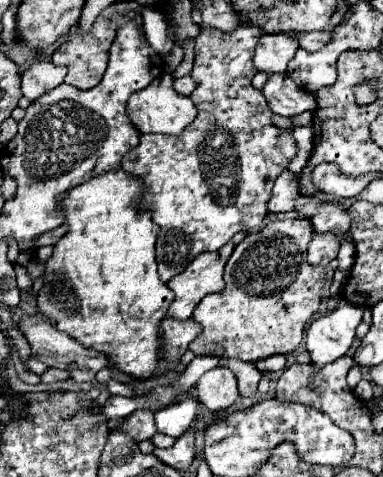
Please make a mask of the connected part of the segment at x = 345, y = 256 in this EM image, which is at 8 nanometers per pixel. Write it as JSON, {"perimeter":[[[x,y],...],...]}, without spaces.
{"perimeter":[[[298,184],[298,198],[296,198],[296,212],[302,218],[308,218],[312,222],[314,232],[318,234],[334,234],[340,242],[340,254],[338,254],[338,262],[340,268],[350,268],[354,264],[354,244],[350,238],[350,224],[352,218],[348,216],[348,208],[342,204],[334,204],[334,202],[324,202],[312,196],[306,196],[300,190]]]}

